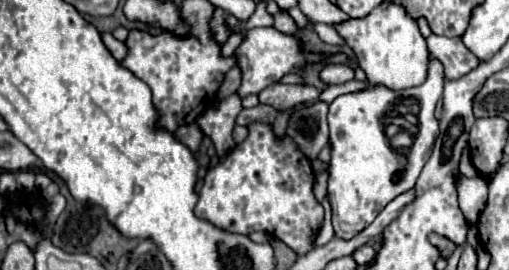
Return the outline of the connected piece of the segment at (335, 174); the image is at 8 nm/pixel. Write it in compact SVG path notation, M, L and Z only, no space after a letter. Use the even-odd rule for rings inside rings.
M430 60L428 78L422 86L402 92L394 92L384 86L368 86L362 92L338 96L330 104L328 124L330 124L332 158L330 158L328 198L332 204L332 224L336 236L346 240L352 238L362 228L366 228L392 198L414 188L438 136L438 120L434 116L434 108L436 102L442 98L442 90L444 90L442 64L438 60ZM400 98L414 98L420 106L418 132L414 134L414 144L406 156L400 156L390 146L382 126L382 112L390 112Z

